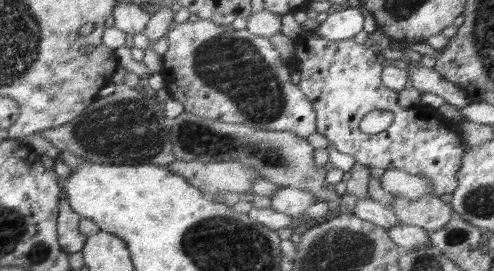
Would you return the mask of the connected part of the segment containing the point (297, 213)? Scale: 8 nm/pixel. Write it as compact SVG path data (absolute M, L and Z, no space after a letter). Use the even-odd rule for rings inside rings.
M285 186L271 194L270 198L270 207L291 216L295 224L304 223L305 220L302 220L301 216L305 214L307 208L311 208L317 202L311 191Z

